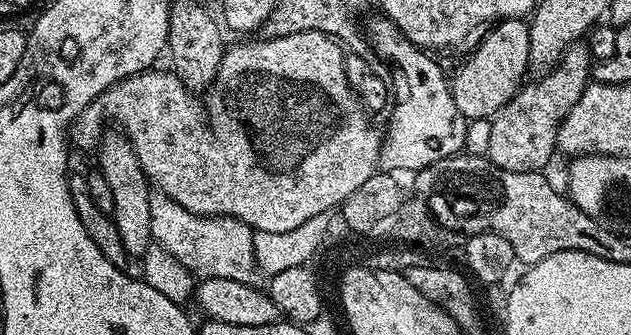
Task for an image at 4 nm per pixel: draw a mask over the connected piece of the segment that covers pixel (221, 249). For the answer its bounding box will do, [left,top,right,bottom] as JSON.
[149,193,259,284]

